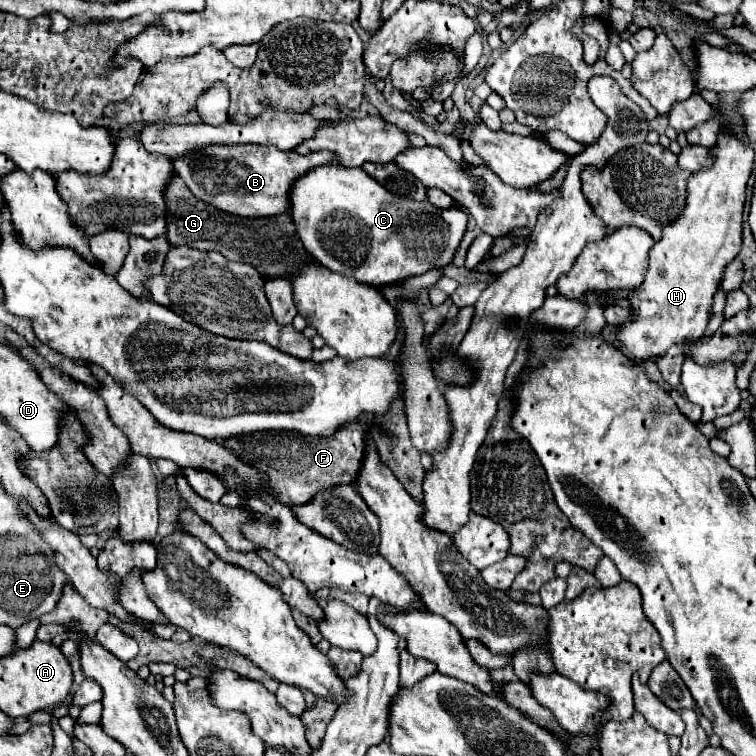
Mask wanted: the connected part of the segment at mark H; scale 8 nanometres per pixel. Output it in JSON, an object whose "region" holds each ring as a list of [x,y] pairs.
{"region":[[[723,131],[719,133],[717,147],[711,149],[715,155],[715,163],[709,171],[697,171],[691,175],[687,183],[687,207],[683,215],[677,217],[669,227],[665,227],[661,241],[653,245],[649,251],[649,269],[645,275],[645,281],[639,287],[639,293],[633,295],[631,305],[631,317],[625,321],[625,325],[619,329],[617,339],[621,345],[629,349],[629,357],[633,359],[655,359],[663,355],[671,345],[683,343],[687,339],[697,339],[705,333],[711,299],[717,291],[717,283],[721,279],[721,271],[727,263],[731,263],[741,247],[741,215],[743,215],[743,203],[745,203],[745,187],[747,179],[753,171],[753,149],[745,147],[741,141],[737,141],[731,133]]]}

